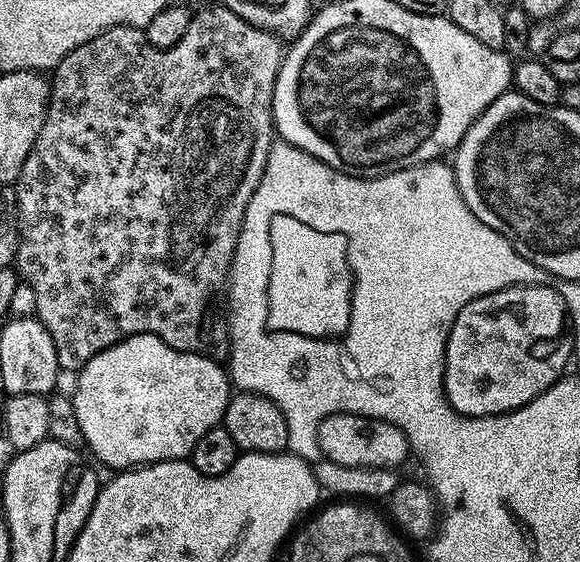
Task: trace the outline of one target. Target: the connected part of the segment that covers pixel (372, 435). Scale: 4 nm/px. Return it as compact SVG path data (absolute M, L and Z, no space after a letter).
M341 411L320 422L316 430L316 447L323 458L334 461L338 465L350 465L351 467L396 469L399 468L399 463L410 455L408 439L400 427L390 425L381 419L371 419Z

